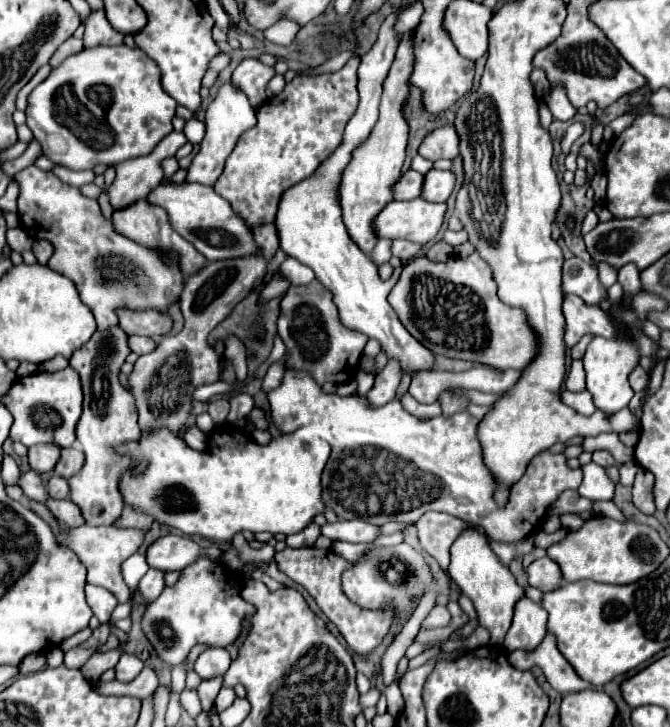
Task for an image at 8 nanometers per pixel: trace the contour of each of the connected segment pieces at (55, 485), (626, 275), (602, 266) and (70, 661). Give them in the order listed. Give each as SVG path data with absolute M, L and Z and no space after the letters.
M56 474L48 482L48 490L50 490L52 498L68 498L68 494L70 494L68 480L62 478L62 476L56 476Z
M628 264L618 270L618 282L624 286L624 292L626 292L626 294L630 294L630 292L632 292L632 294L636 294L638 290L642 290L640 270L636 268L636 264Z
M598 262L598 270L600 270L600 280L606 288L610 288L616 282L616 270L608 264L608 262Z
M79 646L74 647L64 653L63 664L70 669L80 669L95 651L97 651L96 647L89 649L81 649Z

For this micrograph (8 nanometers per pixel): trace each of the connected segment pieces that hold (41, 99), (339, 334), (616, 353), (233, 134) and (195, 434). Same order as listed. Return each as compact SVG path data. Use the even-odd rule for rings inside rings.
M96 46L66 58L50 76L38 84L28 96L28 128L40 142L42 152L54 162L70 170L90 170L96 164L116 164L136 156L148 154L166 134L170 134L172 118L176 114L176 100L168 96L160 84L160 68L140 48Z
M312 280L306 286L292 286L280 302L280 312L278 332L290 350L286 366L312 372L318 384L350 382L356 376L356 364L362 356L368 336L356 330L348 330L340 322L332 294L318 280Z
M628 332L626 338L594 338L584 354L584 370L586 370L586 388L588 392L594 396L594 404L598 410L612 414L622 410L624 406L628 406L630 398L634 396L634 390L630 388L628 376L632 374L632 370L638 366L640 360L640 352L638 352L638 344L632 340L632 334Z
M230 82L224 84L218 90L218 96L212 100L212 104L206 110L206 136L200 144L198 154L192 158L186 182L214 186L216 180L220 178L220 174L224 172L226 158L230 156L230 152L238 144L240 136L244 134L244 130L250 130L254 124L256 124L256 114L254 114L254 108L250 106L248 98L244 98L244 94L240 94Z
M196 425L188 426L184 431L183 438L194 450L203 451L207 447L207 435Z

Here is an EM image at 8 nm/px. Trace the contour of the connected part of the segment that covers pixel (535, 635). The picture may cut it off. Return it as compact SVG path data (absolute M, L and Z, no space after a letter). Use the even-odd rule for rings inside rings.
M524 594L520 602L516 602L514 620L504 638L504 648L508 652L536 648L540 644L540 638L544 638L546 634L546 622L548 612Z

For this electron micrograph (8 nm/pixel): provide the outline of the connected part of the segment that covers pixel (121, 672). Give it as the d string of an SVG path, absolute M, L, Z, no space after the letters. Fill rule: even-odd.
M122 654L120 662L116 664L116 680L130 682L130 680L134 680L140 674L142 668L144 668L144 662L138 656Z

